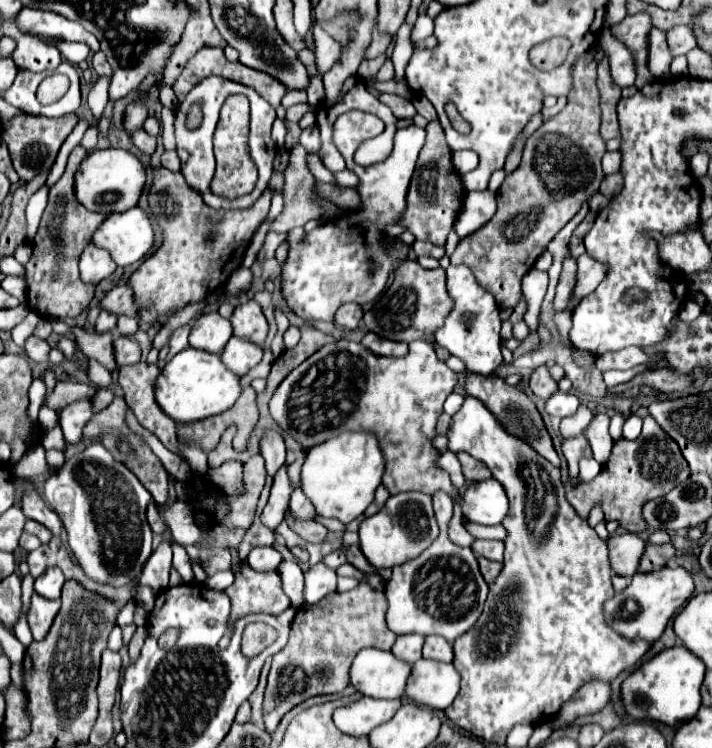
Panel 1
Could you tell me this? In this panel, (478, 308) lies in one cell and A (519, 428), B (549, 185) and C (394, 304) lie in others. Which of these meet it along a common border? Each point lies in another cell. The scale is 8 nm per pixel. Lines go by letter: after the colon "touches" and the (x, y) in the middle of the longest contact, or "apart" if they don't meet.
A: touches (481, 374)
B: touches (478, 282)
C: touches (444, 316)

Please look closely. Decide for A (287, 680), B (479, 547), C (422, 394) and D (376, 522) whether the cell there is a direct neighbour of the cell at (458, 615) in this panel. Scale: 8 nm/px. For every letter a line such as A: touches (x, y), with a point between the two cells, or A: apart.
A: touches (385, 616)
B: touches (472, 551)
C: touches (444, 491)
D: touches (432, 542)

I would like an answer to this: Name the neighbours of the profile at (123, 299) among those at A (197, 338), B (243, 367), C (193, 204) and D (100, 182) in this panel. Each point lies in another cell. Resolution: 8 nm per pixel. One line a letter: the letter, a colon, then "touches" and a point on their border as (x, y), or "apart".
A: apart
B: apart
C: touches (133, 298)
D: apart

